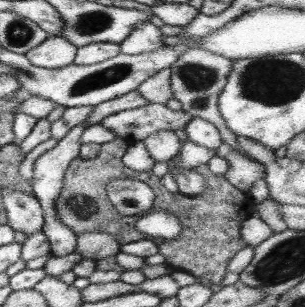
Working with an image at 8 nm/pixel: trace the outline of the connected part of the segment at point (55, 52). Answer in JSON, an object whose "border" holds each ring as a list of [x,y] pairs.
{"border":[[[48,36],[41,45],[30,49],[26,56],[37,67],[57,69],[73,63],[77,48],[64,37]]]}

